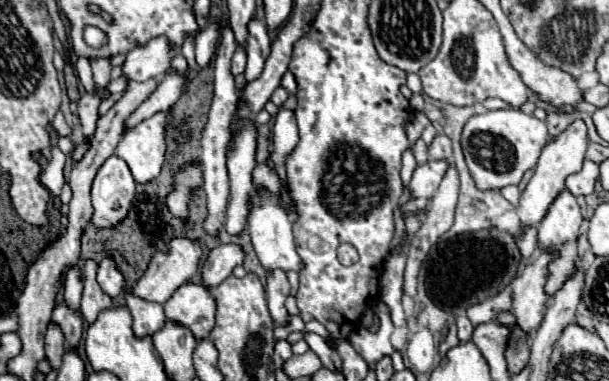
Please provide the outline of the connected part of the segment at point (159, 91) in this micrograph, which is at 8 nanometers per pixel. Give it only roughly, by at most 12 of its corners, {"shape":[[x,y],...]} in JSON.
{"shape":[[168,71],[156,91],[128,117],[126,129],[182,95],[186,75]]}

